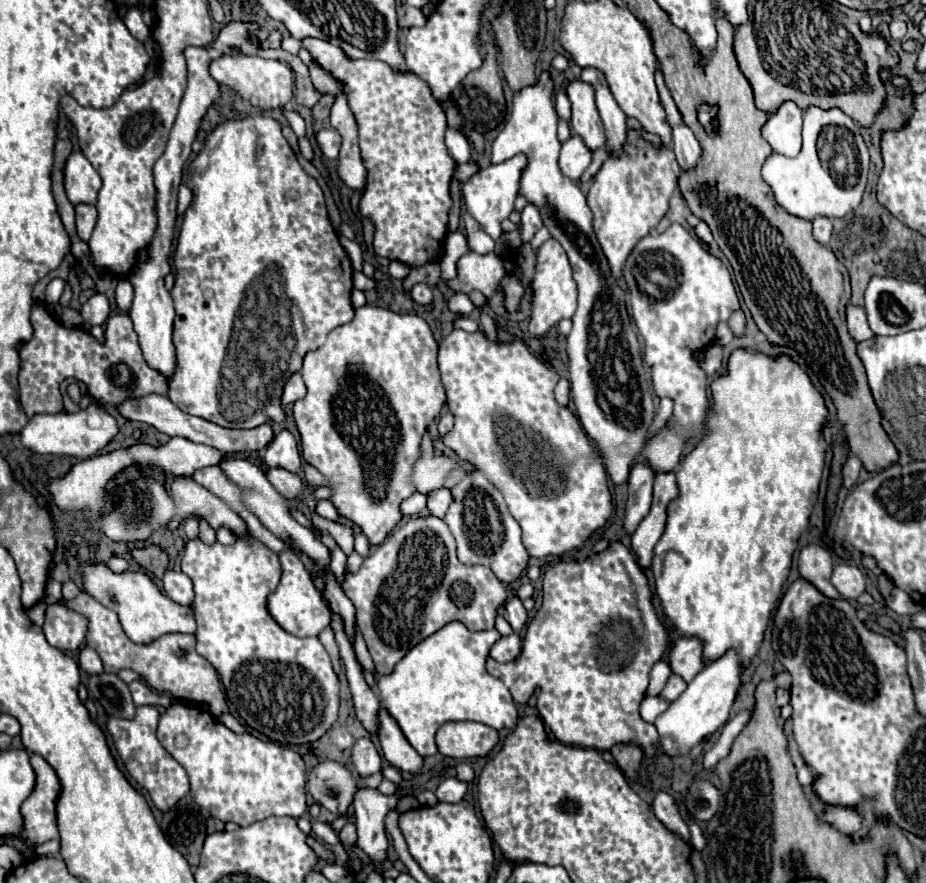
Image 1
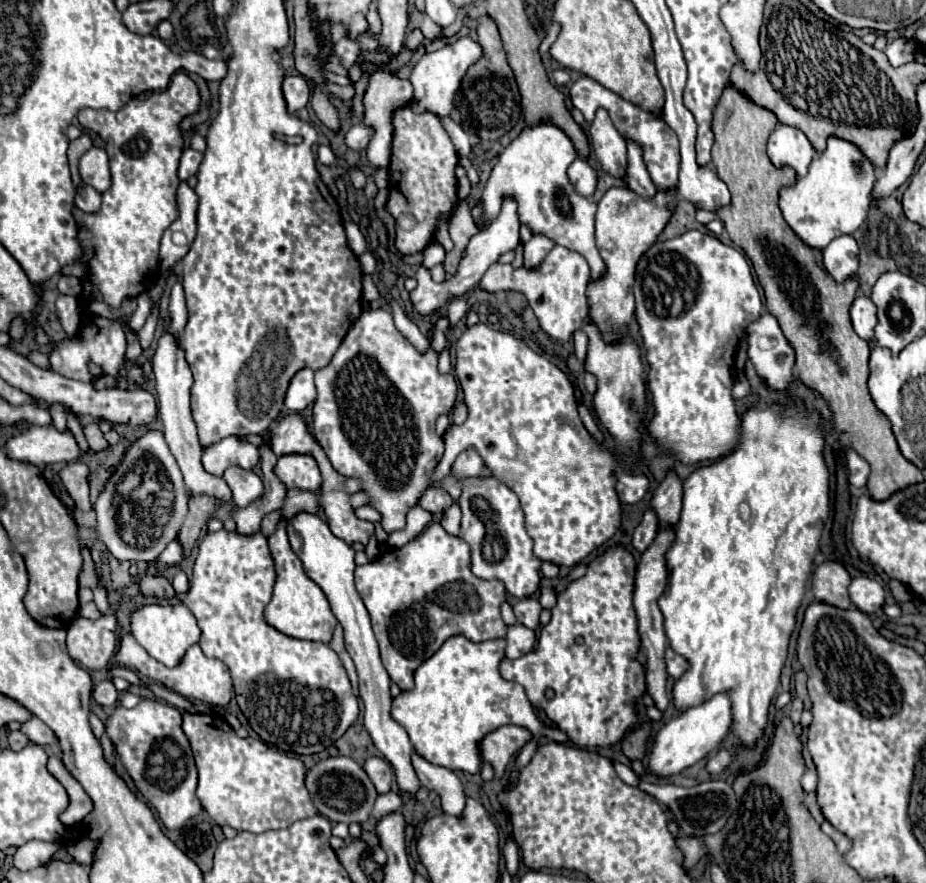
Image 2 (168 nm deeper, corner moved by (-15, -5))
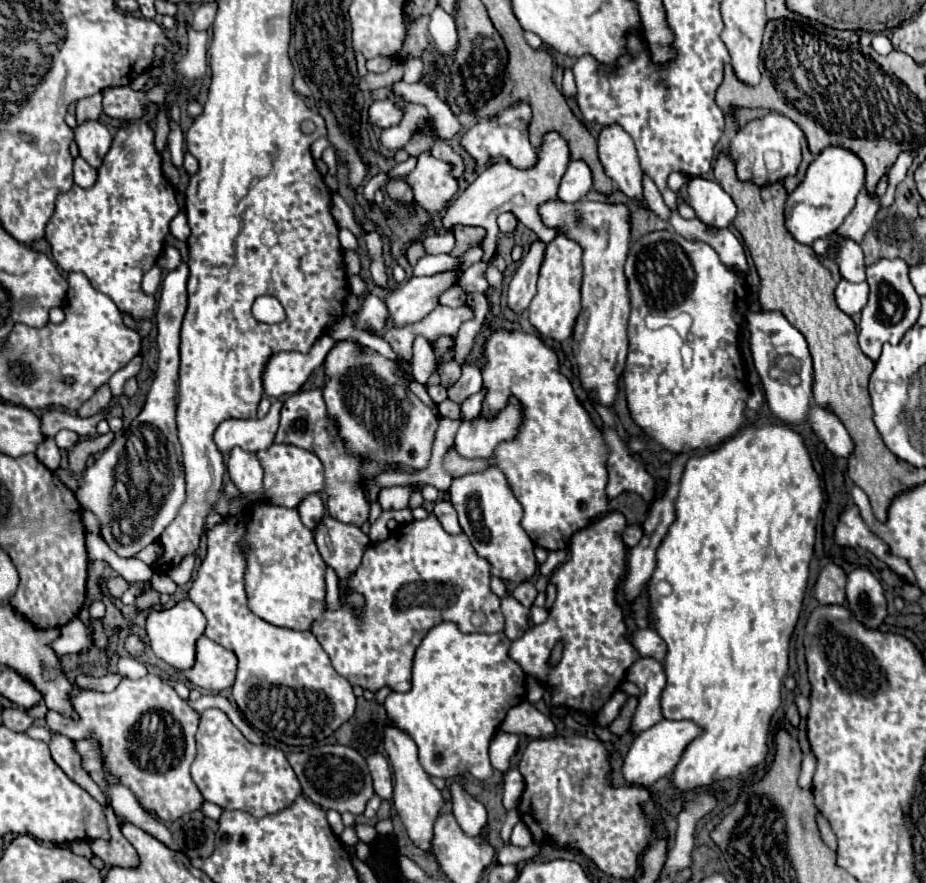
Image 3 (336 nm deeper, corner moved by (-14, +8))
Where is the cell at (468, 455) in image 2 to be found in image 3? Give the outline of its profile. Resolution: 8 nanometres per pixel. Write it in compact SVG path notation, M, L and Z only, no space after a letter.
M510 398L510 404L502 412L498 412L498 416L492 420L478 418L462 422L456 432L454 448L462 458L488 460L492 458L498 442L514 438L520 422L522 422L520 404L514 398Z

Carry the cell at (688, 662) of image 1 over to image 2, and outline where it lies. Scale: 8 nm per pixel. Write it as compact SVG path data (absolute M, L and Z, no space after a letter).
M667 647L667 651L665 651L665 659L667 659L667 671L669 671L669 675L673 679L679 679L685 673L685 669L687 669L687 661L681 655L677 655L671 647Z

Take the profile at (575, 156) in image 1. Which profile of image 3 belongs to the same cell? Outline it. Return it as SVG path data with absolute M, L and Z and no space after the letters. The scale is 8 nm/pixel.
M572 160L562 178L558 198L562 202L578 202L592 188L592 174L584 160Z

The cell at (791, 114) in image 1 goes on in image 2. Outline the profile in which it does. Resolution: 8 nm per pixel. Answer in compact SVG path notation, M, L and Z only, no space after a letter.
M777 125L769 137L769 159L775 167L791 167L795 169L797 177L807 175L807 167L815 155L813 145L809 143L807 135L789 125Z

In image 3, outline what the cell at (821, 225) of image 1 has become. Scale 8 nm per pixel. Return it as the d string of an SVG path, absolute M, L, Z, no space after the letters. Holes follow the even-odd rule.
M832 232L826 238L816 240L812 244L812 248L818 256L832 258L838 264L842 278L846 278L850 282L862 282L866 278L864 276L864 254L862 254L862 248L858 242ZM832 246L838 248L834 254L830 254L830 250L828 250Z

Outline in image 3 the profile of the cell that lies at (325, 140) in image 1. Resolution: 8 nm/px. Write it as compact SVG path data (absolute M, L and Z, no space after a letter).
M390 100L372 102L372 106L368 108L368 122L378 128L388 128L392 124L398 124L400 118L402 118L402 112Z

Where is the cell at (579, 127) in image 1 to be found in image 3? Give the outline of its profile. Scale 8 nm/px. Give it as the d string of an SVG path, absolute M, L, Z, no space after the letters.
M608 124L598 134L600 162L612 182L628 196L642 200L642 168L634 142L618 124Z

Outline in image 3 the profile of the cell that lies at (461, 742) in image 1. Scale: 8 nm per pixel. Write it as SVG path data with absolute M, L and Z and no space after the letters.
M520 702L508 710L500 730L508 734L524 734L530 738L546 738L554 732L554 722L538 712L530 702Z

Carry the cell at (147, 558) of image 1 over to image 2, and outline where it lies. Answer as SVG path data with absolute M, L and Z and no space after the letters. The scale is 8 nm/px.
M147 575L139 583L139 591L145 597L157 597L157 599L171 599L175 595L171 583L161 575Z

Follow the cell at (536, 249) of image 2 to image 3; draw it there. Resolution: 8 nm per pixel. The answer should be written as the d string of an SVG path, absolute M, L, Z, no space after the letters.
M542 240L532 242L528 254L522 258L520 268L510 280L508 286L508 306L520 314L522 310L528 308L532 296L536 294L536 280L538 280L538 270L544 258L544 248L546 244Z

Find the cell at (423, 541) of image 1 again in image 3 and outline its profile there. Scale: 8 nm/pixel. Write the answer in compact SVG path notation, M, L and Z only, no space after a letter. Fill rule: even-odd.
M430 514L424 520L412 520L410 524L400 524L394 532L390 532L388 540L370 544L364 552L362 564L356 574L350 578L350 586L364 594L366 612L360 624L360 632L354 632L354 618L346 614L346 604L336 612L324 610L322 622L314 624L312 634L318 638L322 648L328 652L332 666L338 674L342 674L350 684L358 684L364 690L380 690L382 686L390 686L394 692L410 690L410 668L416 648L430 628L442 622L454 622L462 632L502 632L504 618L500 612L500 598L490 590L490 562L480 560L474 552L468 536L464 532L452 536L448 534L440 520ZM472 614L484 614L486 622L482 626L474 626L470 622Z

